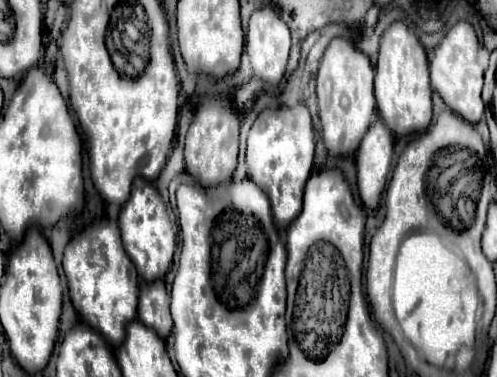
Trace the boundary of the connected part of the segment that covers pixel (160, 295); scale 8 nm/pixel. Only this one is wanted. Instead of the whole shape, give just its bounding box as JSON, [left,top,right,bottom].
[138,279,172,337]

